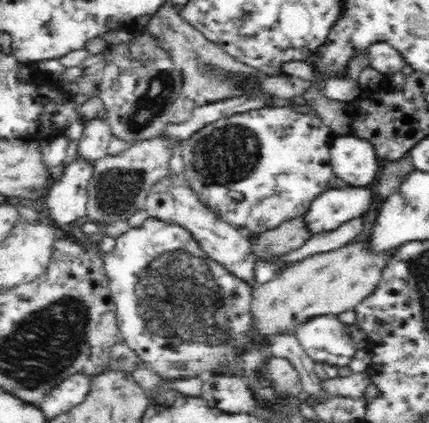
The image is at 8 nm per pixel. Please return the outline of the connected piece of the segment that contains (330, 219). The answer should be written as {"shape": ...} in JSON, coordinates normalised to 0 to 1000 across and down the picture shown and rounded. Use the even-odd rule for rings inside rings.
{"shape":[[[786,437],[746,456],[718,485],[704,511],[713,546],[730,558],[734,551],[776,546],[802,522],[851,508],[869,454],[853,442],[816,442]]]}

